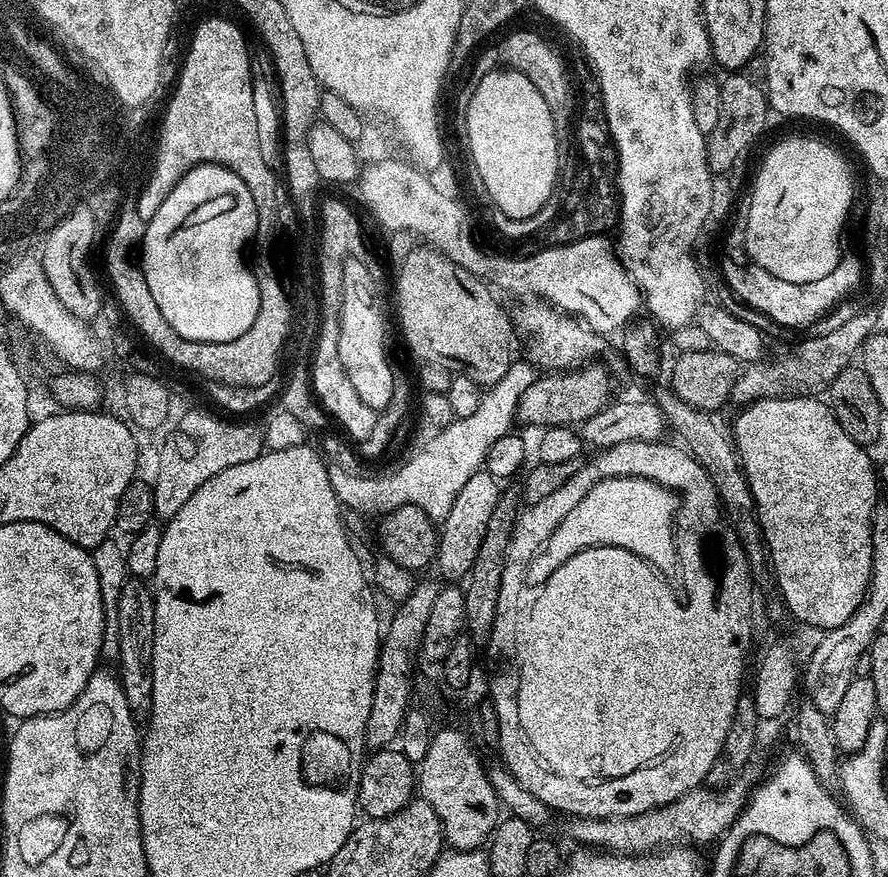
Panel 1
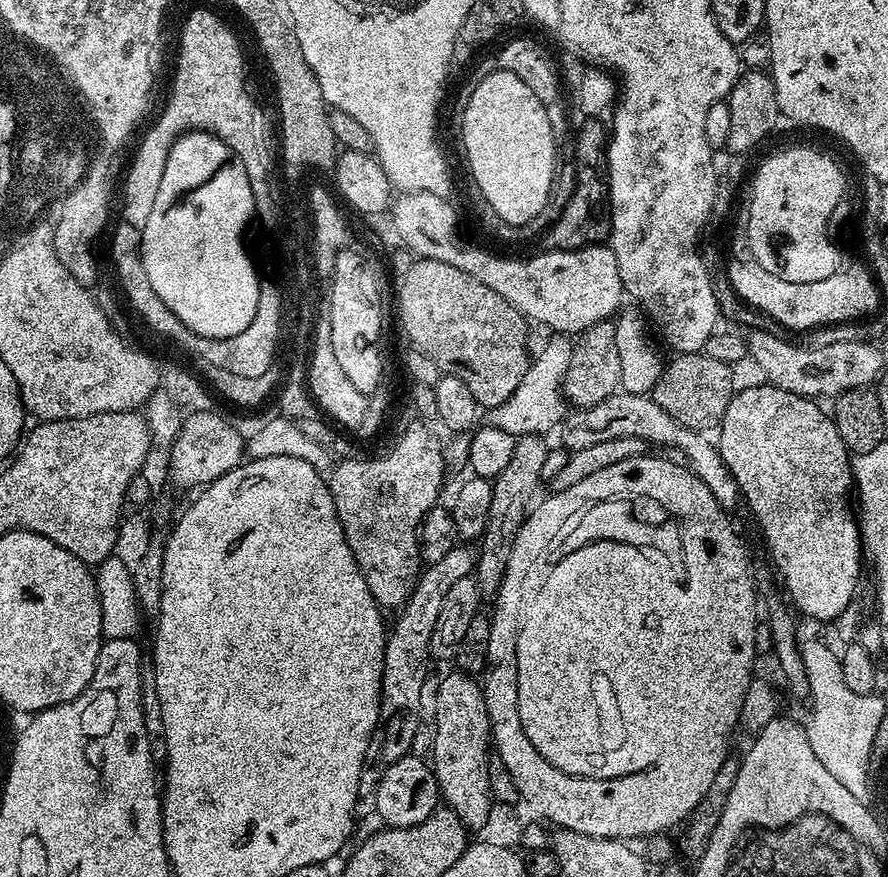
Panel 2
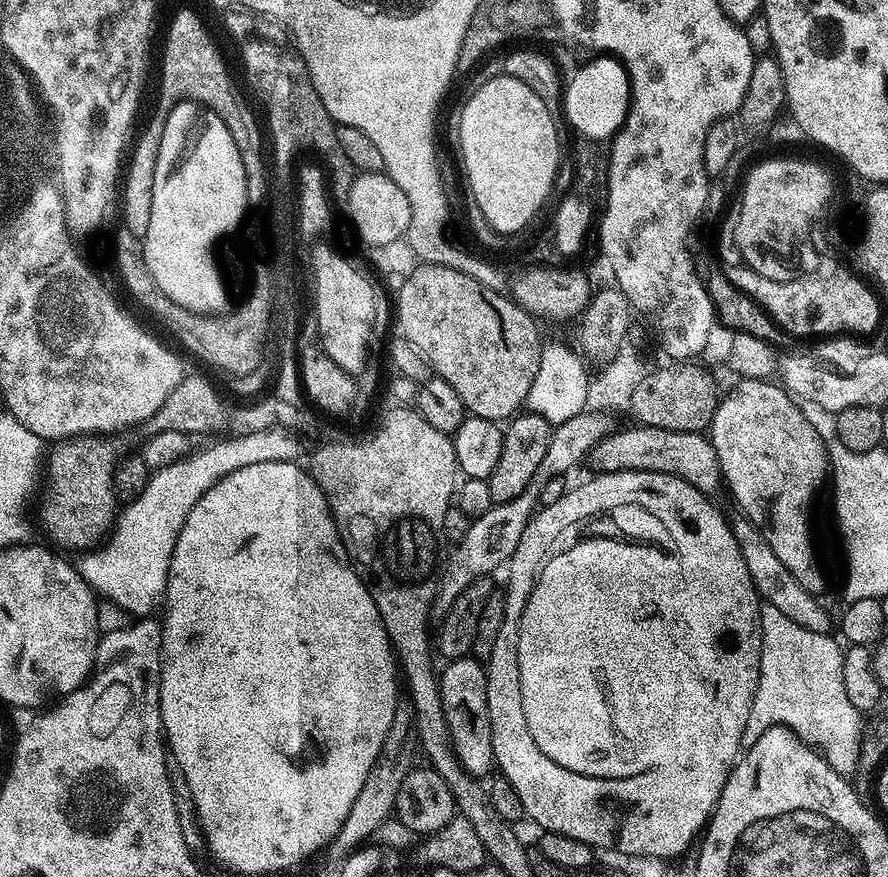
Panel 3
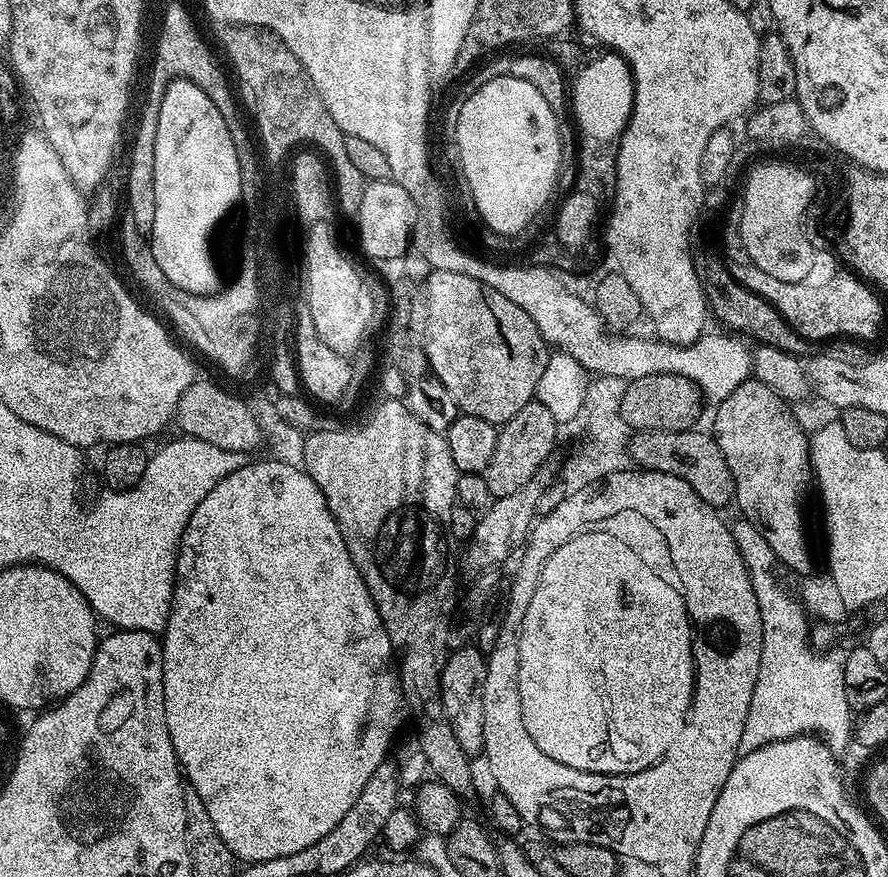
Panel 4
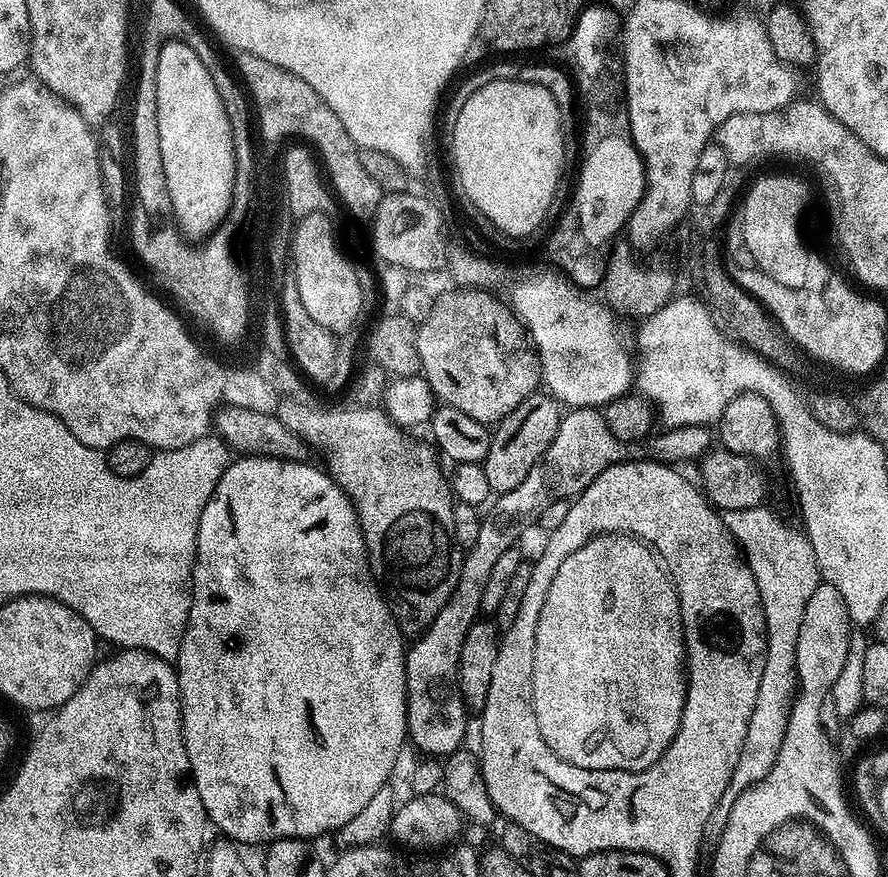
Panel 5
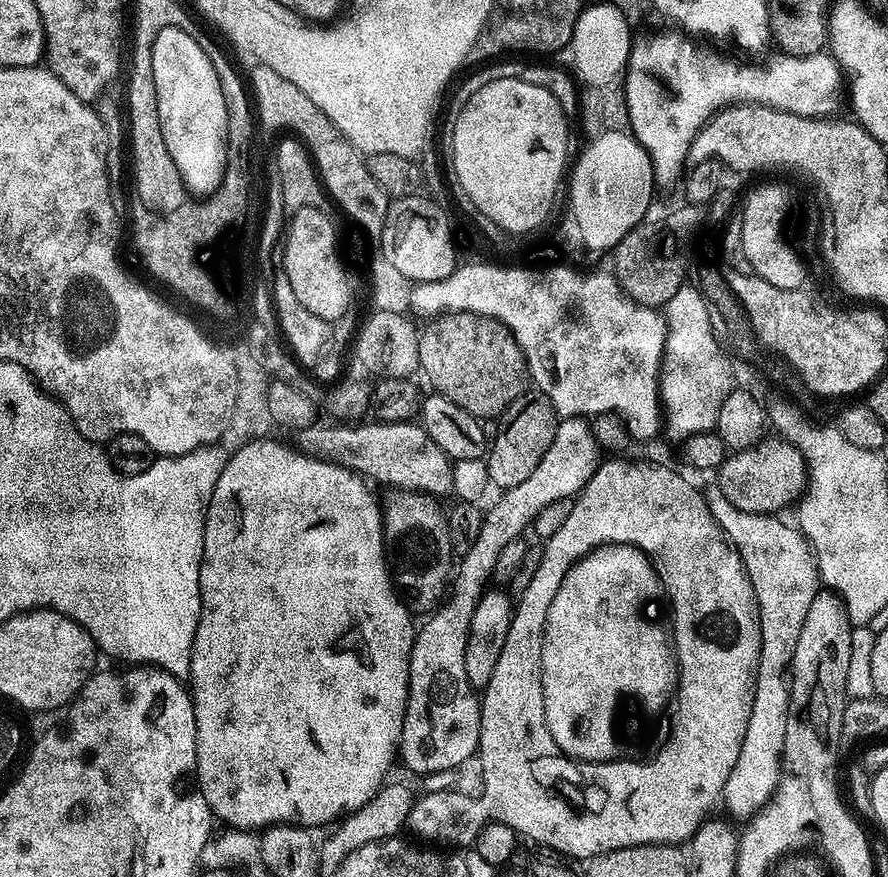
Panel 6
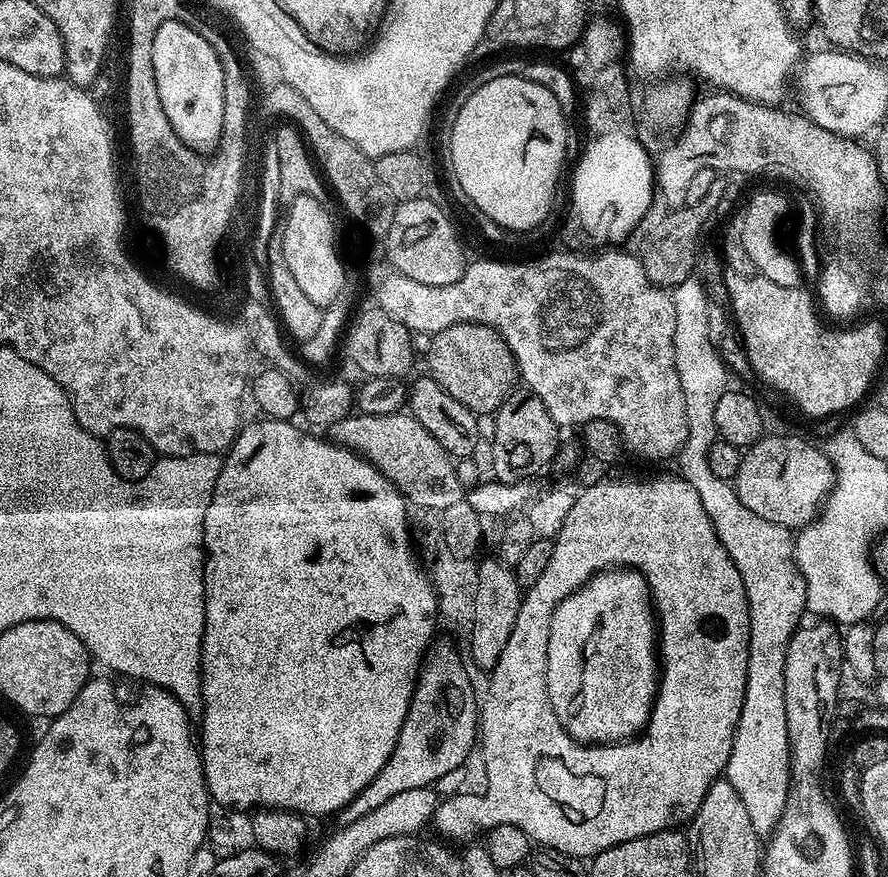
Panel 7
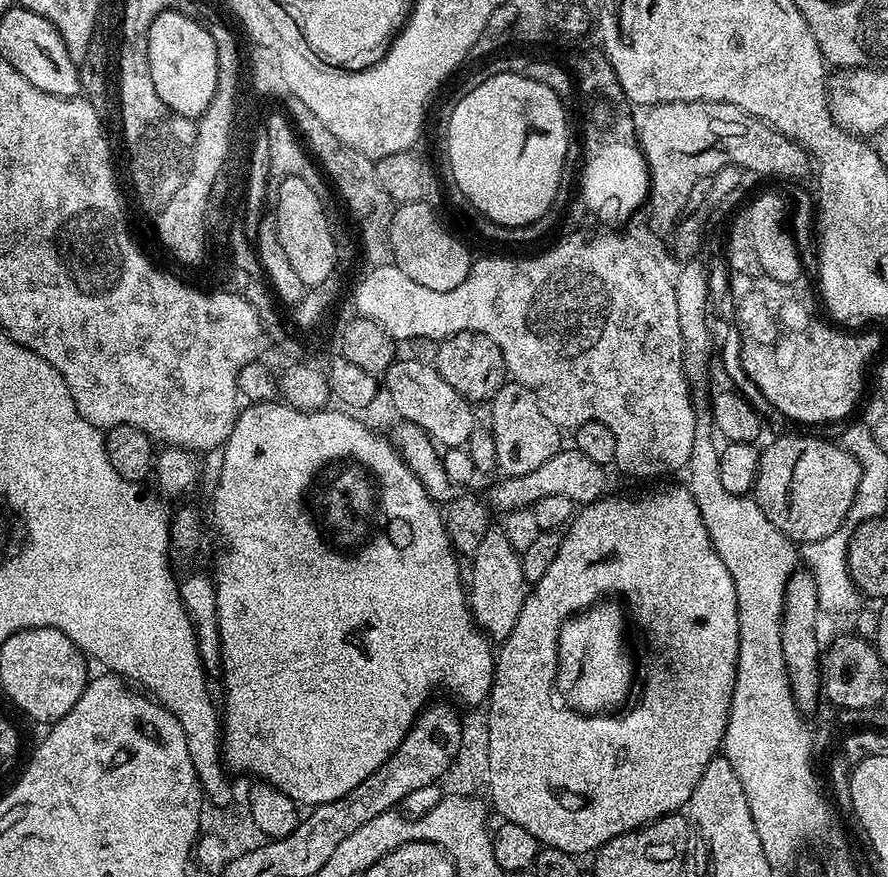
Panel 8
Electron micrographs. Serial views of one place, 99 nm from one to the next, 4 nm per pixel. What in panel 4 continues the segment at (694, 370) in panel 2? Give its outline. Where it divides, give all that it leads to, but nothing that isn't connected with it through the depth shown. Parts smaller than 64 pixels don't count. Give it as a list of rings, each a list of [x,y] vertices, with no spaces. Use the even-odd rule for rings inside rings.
[[[650,374],[637,380],[627,381],[622,394],[620,414],[624,422],[636,432],[687,432],[697,427],[696,419],[700,416],[700,387],[690,378],[678,374]]]

